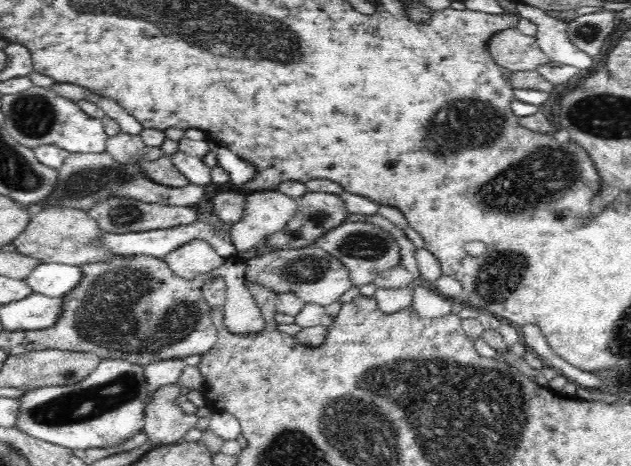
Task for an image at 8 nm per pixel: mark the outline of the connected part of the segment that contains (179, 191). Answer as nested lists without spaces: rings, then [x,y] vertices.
[[[107,151],[97,153],[70,153],[65,162],[58,168],[59,180],[53,188],[53,194],[41,204],[31,204],[25,209],[31,214],[49,207],[73,207],[88,212],[102,200],[118,196],[141,200],[145,203],[166,204],[169,206],[193,207],[208,200],[204,186],[189,183],[181,188],[171,188],[149,180],[141,172],[137,162],[119,164]]]

